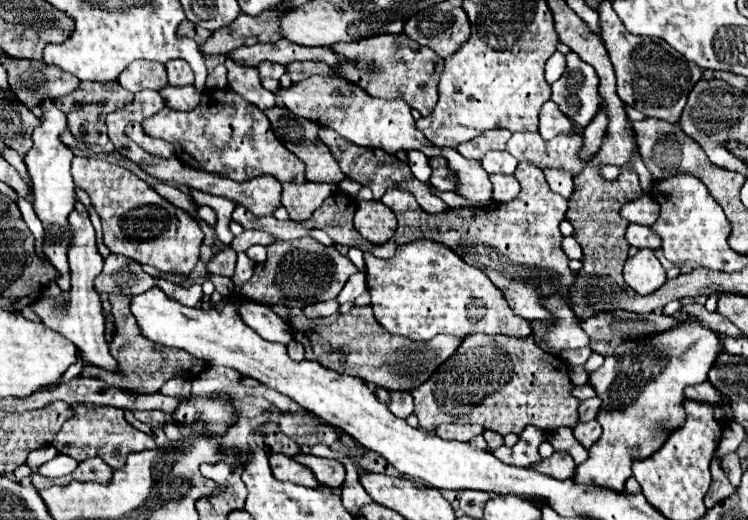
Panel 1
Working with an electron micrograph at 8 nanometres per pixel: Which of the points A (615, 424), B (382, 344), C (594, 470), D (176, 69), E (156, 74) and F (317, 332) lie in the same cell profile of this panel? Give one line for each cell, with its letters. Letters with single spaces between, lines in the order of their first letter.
A C
B F
D
E

